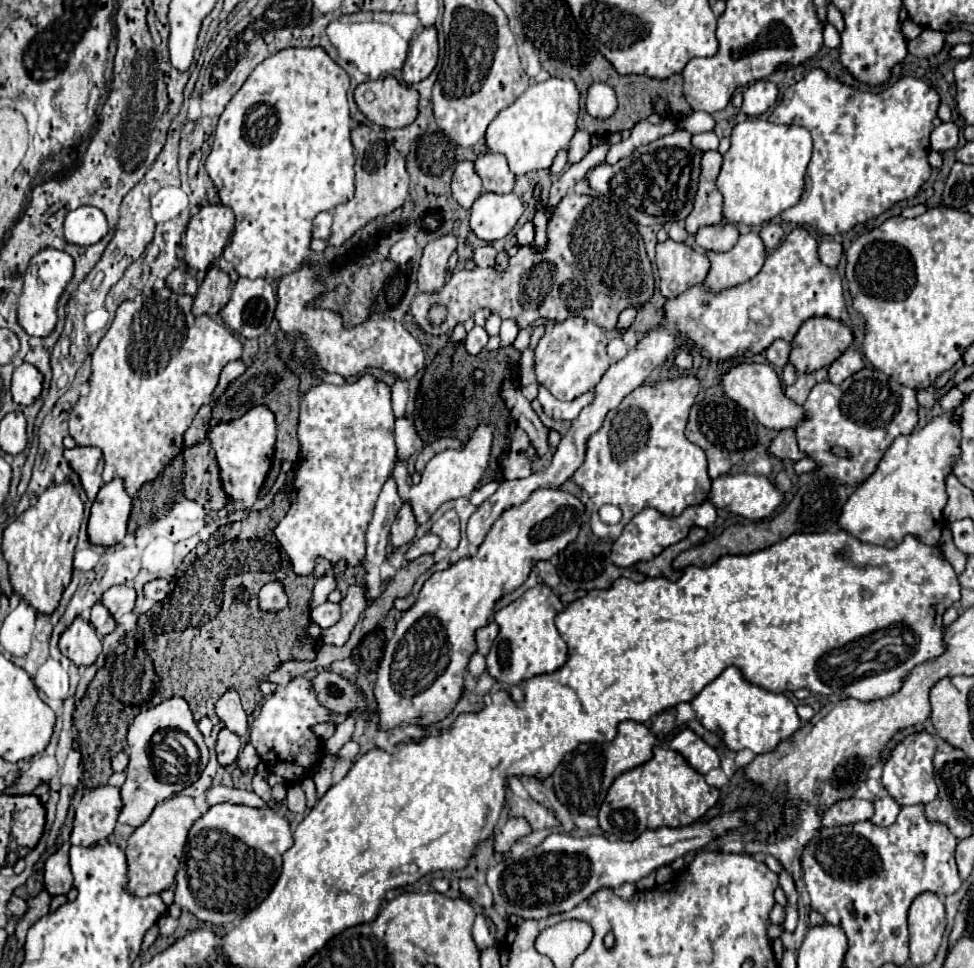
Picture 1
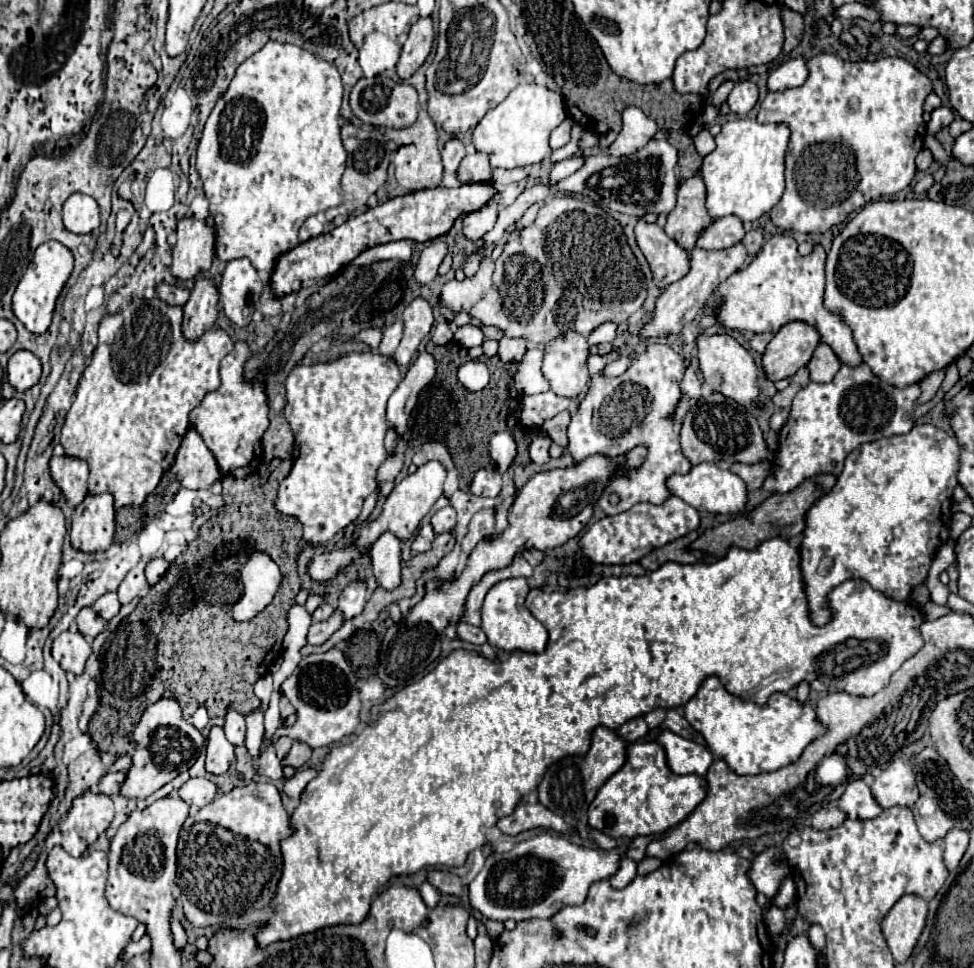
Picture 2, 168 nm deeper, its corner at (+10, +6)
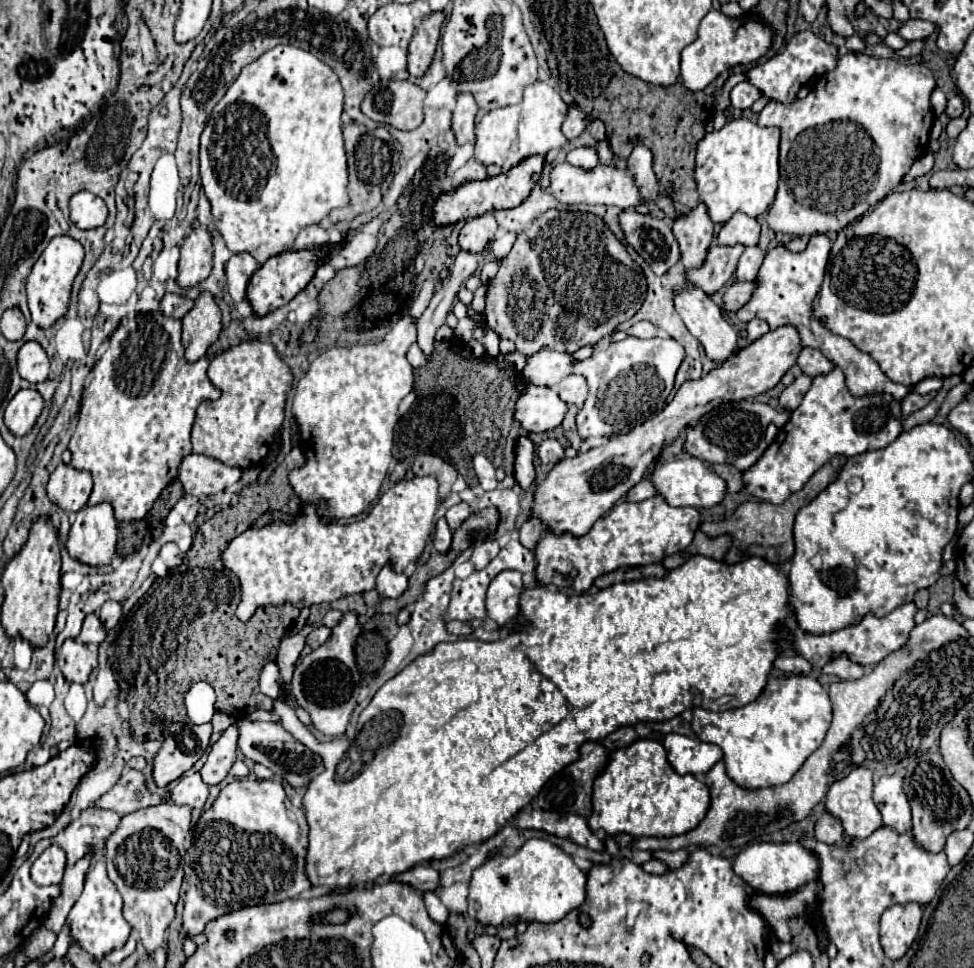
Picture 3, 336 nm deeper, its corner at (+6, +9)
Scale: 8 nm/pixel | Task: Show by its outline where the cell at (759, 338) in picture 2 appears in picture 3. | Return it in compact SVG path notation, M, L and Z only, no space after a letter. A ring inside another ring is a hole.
M752 319L750 323L748 323L748 337L750 337L750 341L754 341L754 339L758 339L758 337L762 337L764 333L768 333L770 331L770 327L768 327L768 323L766 321L762 321L762 319Z

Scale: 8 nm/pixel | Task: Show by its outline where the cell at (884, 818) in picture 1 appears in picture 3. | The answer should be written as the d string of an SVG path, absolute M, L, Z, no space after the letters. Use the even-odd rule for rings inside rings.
M856 767L844 779L834 781L828 787L826 811L840 819L842 829L844 829L844 841L848 845L852 843L852 839L866 839L866 837L870 837L882 825L880 811L878 811L878 807L872 801L872 771L868 767Z

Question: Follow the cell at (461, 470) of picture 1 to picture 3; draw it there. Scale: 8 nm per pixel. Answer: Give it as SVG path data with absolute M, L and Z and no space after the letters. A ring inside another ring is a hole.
M414 477L410 481L398 481L394 487L390 487L362 521L338 525L332 519L318 515L312 503L302 503L294 523L272 519L268 525L260 529L244 531L242 535L234 537L222 551L224 567L230 569L240 579L242 587L242 601L236 609L236 617L240 621L248 621L254 615L254 611L262 605L278 607L290 603L298 609L304 609L374 589L376 577L384 565L390 565L396 573L402 573L410 561L418 561L430 537L436 507L438 507L438 481L434 477Z

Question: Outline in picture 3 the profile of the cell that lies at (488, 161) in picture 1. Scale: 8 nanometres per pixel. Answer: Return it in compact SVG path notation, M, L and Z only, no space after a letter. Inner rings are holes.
M470 159L464 167L460 167L452 175L452 187L458 189L460 185L464 185L468 181L482 181L482 179L486 179L486 167L482 163L478 163L476 159Z

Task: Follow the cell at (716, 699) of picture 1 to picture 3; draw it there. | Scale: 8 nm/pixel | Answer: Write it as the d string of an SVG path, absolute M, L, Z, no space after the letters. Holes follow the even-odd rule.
M790 675L790 677L768 677L764 691L758 695L756 701L748 703L746 707L718 711L718 713L696 707L692 729L700 741L714 743L724 751L726 773L736 785L744 789L762 789L790 781L790 777L800 769L800 765L808 759L808 755L822 745L826 731L830 727L830 719L832 719L832 707L824 687L810 675Z

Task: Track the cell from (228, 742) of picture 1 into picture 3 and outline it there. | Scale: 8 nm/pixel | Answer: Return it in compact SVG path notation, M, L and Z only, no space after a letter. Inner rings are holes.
M238 721L232 723L222 737L212 745L212 751L208 753L208 759L204 767L200 769L202 781L206 785L218 785L230 771L230 767L236 761L236 741L238 741Z

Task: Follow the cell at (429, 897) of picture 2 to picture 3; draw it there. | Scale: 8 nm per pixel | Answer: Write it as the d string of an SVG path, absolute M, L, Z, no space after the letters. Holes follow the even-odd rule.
M432 891L424 893L424 901L426 901L426 909L428 909L428 915L432 917L432 921L444 925L448 921L448 915L450 915L448 907Z

